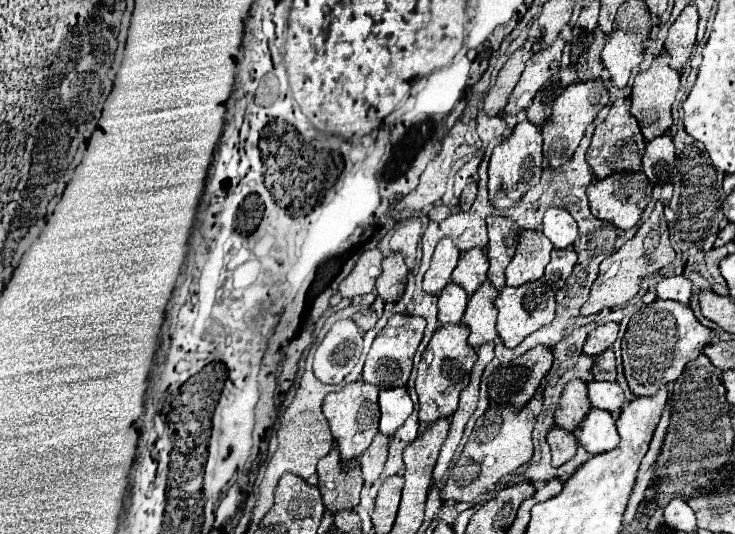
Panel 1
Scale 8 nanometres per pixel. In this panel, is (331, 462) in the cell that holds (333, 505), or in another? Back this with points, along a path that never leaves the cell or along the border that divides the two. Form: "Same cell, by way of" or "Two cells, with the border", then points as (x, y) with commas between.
Same cell, by way of (341, 498)

